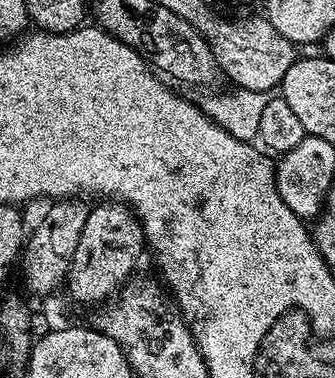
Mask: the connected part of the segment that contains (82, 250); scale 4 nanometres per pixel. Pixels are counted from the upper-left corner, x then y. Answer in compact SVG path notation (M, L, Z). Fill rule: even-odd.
M115 199L99 203L89 208L86 227L82 227L82 239L78 239L66 278L66 290L80 305L96 305L115 298L121 285L133 276L132 268L139 263L140 256L146 253L144 227L135 212Z

